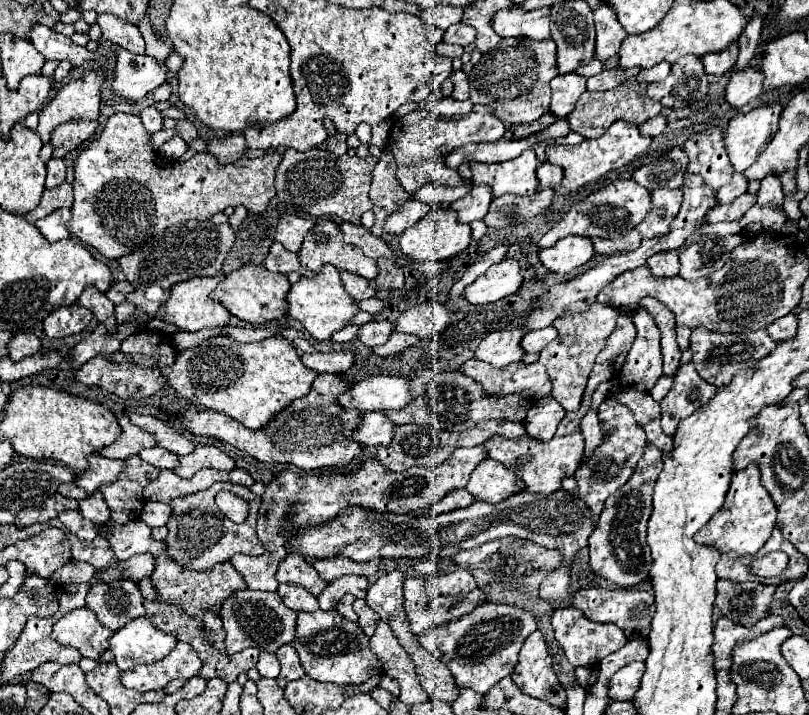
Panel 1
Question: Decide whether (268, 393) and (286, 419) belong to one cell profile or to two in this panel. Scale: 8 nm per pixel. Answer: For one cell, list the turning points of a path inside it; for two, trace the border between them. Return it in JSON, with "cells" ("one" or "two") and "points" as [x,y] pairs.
{"cells":"two","points":[[241,423],[251,430],[259,430],[263,426],[268,426],[268,423],[281,410],[290,406],[291,402],[306,396],[310,392],[311,386]]}

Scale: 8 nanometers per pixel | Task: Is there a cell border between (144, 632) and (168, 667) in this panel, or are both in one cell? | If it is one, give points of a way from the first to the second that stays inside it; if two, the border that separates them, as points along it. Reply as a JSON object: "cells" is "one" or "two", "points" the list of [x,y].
{"cells":"two","points":[[122,671],[139,664],[160,662],[171,653],[171,650],[175,648],[178,641]]}

